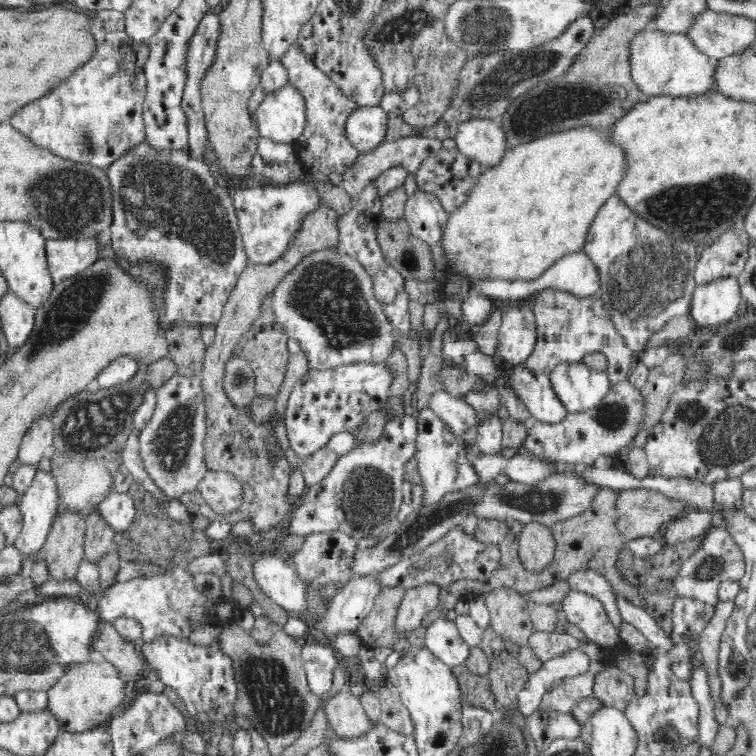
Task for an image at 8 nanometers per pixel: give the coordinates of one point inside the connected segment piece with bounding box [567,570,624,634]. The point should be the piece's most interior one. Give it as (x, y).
(584, 581)

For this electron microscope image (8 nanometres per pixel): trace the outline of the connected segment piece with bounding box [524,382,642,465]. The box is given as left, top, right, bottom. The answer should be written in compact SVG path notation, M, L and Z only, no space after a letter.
M628 382L616 383L599 404L588 411L568 413L564 422L546 424L538 419L531 420L524 443L536 453L550 455L559 465L592 463L630 443L641 408L640 392L632 389Z

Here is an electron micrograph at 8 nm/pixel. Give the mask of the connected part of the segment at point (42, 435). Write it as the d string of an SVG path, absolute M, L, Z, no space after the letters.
M38 420L22 439L17 452L22 466L38 466L42 457L49 455L53 444L53 427L50 420Z

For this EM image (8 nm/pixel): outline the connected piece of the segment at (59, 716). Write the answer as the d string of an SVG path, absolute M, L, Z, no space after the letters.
M103 659L90 665L70 665L65 673L49 686L46 709L58 723L60 732L86 733L108 721L112 712L124 702L130 687L118 678L115 667Z

